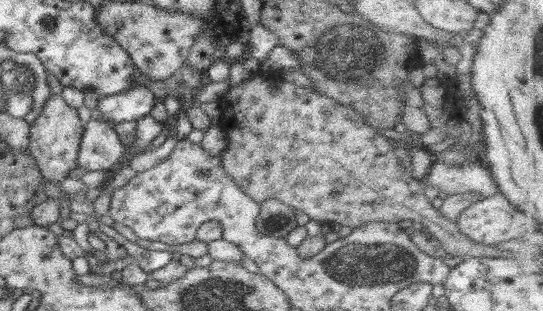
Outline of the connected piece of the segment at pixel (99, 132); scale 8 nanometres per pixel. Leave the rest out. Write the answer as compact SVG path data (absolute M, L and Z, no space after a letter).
M97 118L84 124L83 136L79 145L77 166L85 170L102 170L109 174L120 166L120 158L128 153L119 140L113 125Z

